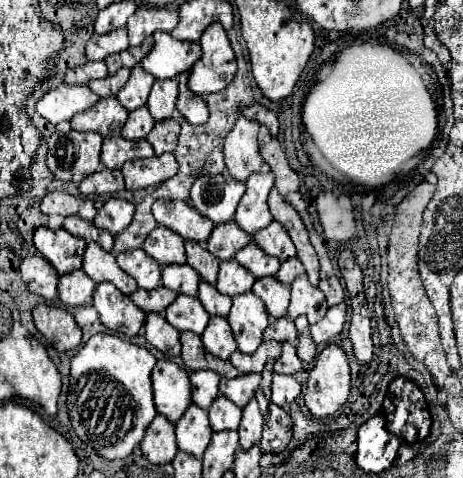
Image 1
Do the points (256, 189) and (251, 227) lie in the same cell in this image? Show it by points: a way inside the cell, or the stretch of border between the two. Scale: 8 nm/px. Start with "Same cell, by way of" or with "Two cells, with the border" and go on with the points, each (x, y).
Same cell, by way of (256, 207)

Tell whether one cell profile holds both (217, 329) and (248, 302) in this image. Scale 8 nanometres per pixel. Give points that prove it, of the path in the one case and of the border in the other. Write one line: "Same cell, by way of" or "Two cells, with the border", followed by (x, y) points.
Two cells, with the border (227, 318), (230, 328), (233, 330), (233, 335), (235, 341), (237, 342), (238, 348)

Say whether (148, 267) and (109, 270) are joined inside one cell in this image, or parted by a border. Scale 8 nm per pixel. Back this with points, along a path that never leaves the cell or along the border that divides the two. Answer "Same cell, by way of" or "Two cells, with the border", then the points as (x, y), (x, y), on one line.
Two cells, with the border (116, 256), (119, 267), (135, 279), (138, 288)

